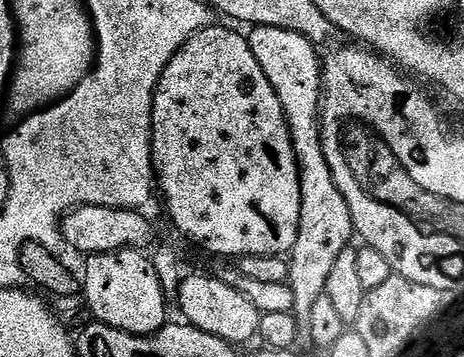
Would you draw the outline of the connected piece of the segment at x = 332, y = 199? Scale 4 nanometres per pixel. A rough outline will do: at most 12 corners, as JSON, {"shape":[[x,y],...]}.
{"shape":[[258,25],[251,51],[275,87],[301,169],[289,261],[308,326],[355,230],[323,151],[323,57]]}

